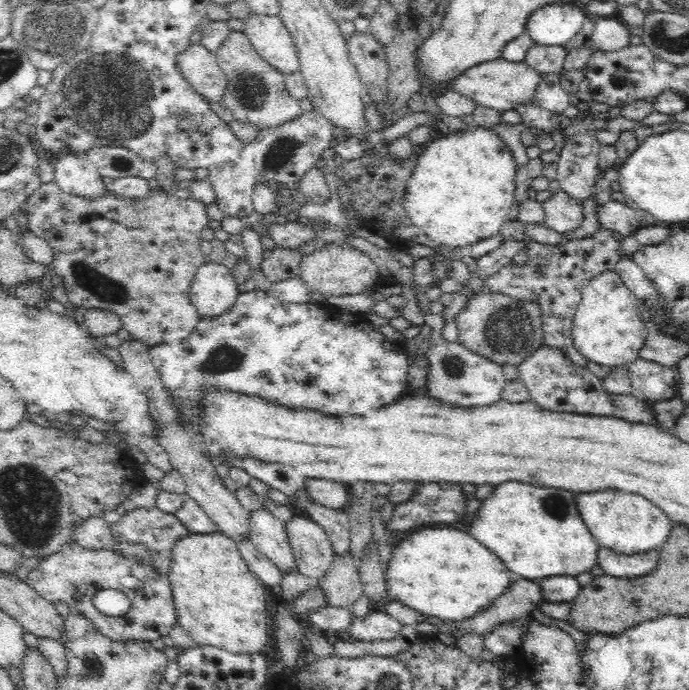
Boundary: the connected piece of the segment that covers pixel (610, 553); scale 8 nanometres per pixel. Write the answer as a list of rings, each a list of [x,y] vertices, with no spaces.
[[[606,547],[596,552],[596,566],[609,578],[623,579],[644,576],[656,568],[658,549],[636,554],[622,554]]]

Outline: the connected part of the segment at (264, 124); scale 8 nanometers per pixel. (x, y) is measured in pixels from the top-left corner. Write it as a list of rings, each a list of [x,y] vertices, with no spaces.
[[[232,30],[214,57],[222,73],[229,80],[218,102],[232,114],[234,120],[254,125],[260,132],[294,120],[303,113],[299,100],[286,88],[286,75],[263,60],[243,32]]]

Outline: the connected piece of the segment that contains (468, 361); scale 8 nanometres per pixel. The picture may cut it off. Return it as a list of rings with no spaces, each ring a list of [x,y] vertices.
[[[438,330],[438,336],[434,332],[434,336],[430,338],[430,344],[425,352],[425,357],[428,359],[428,374],[426,376],[426,386],[428,397],[438,398],[442,402],[448,402],[448,404],[456,404],[456,406],[490,406],[490,404],[497,404],[498,400],[502,400],[502,392],[504,386],[507,384],[502,367],[499,364],[492,362],[490,359],[473,353],[471,350],[464,348],[457,340],[447,341],[440,336],[440,330]]]

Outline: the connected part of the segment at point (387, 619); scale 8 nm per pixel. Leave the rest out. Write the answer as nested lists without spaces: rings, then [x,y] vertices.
[[[372,610],[365,617],[354,617],[347,631],[335,636],[346,641],[360,640],[365,643],[394,640],[401,634],[402,626],[399,620],[383,610]]]

